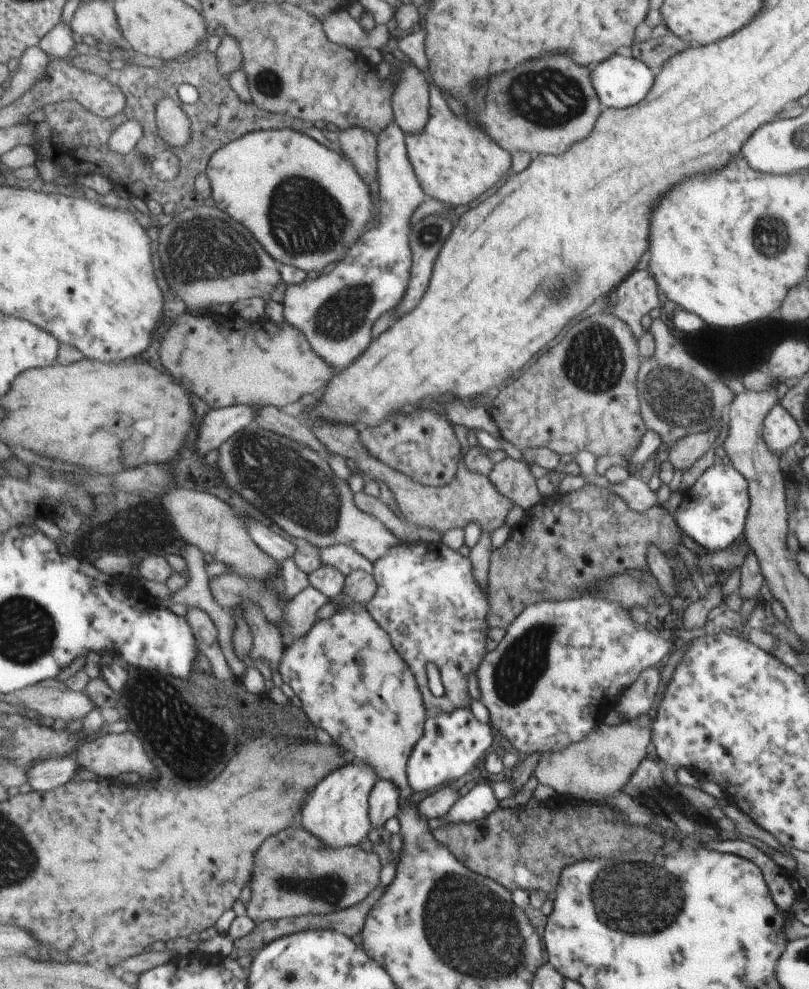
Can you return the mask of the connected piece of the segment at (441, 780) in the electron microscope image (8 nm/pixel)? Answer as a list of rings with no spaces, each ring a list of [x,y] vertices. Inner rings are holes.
[[[469,708],[427,716],[423,740],[415,744],[415,752],[411,752],[411,764],[407,764],[406,780],[413,793],[431,795],[437,788],[443,789],[443,786],[461,778],[485,758],[485,752],[492,742],[490,725],[476,720]]]

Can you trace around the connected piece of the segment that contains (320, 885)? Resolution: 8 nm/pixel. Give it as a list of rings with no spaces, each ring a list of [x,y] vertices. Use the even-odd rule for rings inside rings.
[[[297,826],[283,830],[279,835],[271,836],[262,848],[259,848],[255,860],[254,876],[251,881],[252,900],[247,906],[248,916],[257,924],[263,921],[283,920],[284,917],[295,919],[309,912],[340,912],[362,902],[365,896],[379,885],[381,862],[379,856],[364,843],[347,846],[343,850],[327,850],[327,848],[307,848],[307,844],[323,846],[323,842],[305,829],[297,830]]]

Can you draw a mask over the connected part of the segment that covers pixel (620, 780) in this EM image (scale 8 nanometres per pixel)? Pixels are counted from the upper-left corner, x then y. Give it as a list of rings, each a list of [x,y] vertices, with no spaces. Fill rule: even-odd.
[[[625,721],[617,726],[599,722],[590,735],[579,743],[541,755],[531,775],[536,783],[551,787],[558,795],[578,801],[602,802],[607,796],[621,791],[628,782],[629,776],[644,759],[649,741],[649,726],[639,728],[633,721]]]

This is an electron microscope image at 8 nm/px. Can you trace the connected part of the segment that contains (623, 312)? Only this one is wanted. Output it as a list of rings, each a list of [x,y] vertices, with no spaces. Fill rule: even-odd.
[[[635,270],[615,288],[615,296],[615,306],[609,307],[606,304],[607,314],[625,321],[635,336],[640,338],[645,333],[641,327],[641,318],[658,307],[659,298],[654,279],[647,270]]]

